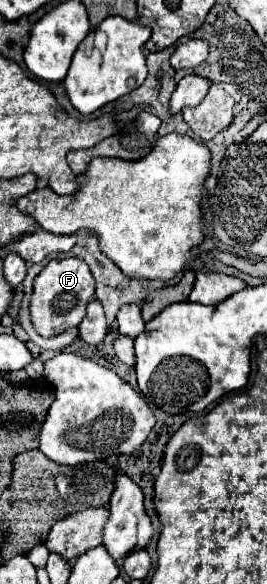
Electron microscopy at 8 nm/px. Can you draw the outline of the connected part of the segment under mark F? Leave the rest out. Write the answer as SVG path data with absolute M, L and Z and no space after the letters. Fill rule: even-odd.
M81 258L51 260L35 278L31 298L31 322L41 336L57 336L73 326L79 326L89 298L95 292L95 280L89 266Z

